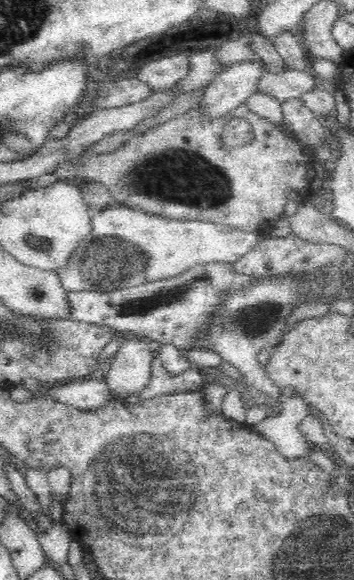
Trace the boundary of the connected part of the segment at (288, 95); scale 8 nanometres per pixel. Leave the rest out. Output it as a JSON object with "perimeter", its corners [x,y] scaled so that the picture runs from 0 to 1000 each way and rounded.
{"perimeter":[[[814,119],[802,126],[763,126],[749,121],[734,133],[723,159],[763,162],[791,179],[822,178],[831,169],[847,169],[859,160],[881,157],[895,150],[887,131],[867,122],[836,122]]]}

